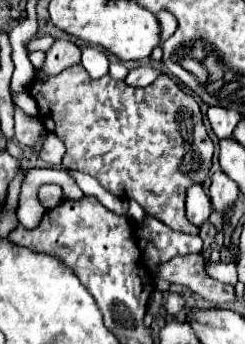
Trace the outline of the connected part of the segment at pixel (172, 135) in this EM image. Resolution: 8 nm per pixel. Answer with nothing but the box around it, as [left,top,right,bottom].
[30,65,214,235]

